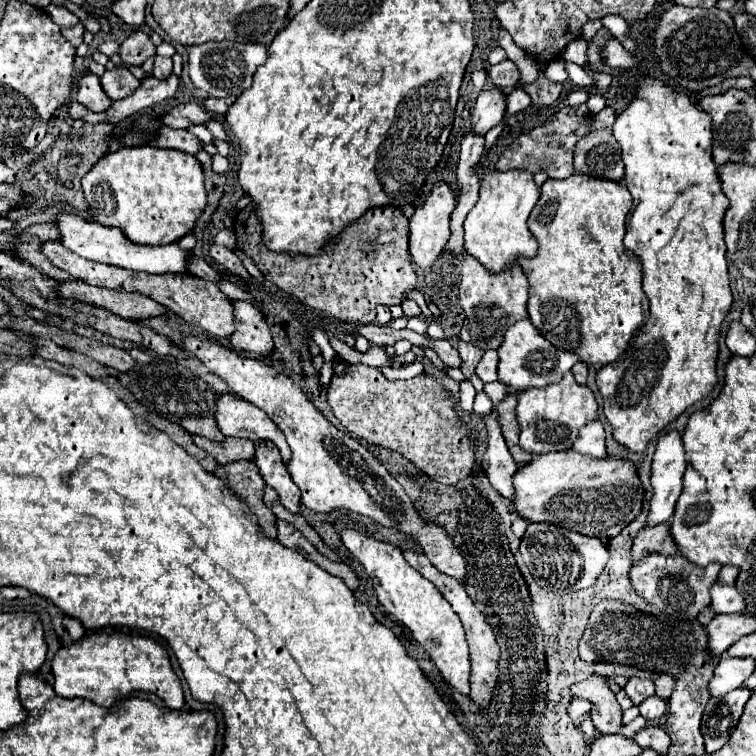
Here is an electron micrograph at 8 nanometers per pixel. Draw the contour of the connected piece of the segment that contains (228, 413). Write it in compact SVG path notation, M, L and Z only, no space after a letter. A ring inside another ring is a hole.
M220 394L216 422L224 436L232 438L248 438L248 440L270 440L278 446L284 464L288 464L288 458L292 458L292 452L288 448L288 442L280 428L256 406L250 402L244 402L242 398L234 398L230 394Z

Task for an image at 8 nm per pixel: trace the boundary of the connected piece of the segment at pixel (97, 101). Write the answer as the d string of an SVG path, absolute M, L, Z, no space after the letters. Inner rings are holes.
M86 72L86 74L82 74L82 76L78 78L76 86L78 86L78 88L76 88L76 96L74 96L74 98L76 98L80 104L84 104L88 110L92 110L92 112L104 112L104 110L108 110L108 106L112 104L112 100L104 94L98 76Z

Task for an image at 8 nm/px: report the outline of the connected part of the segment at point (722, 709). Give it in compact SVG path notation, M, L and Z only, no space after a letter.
M742 686L720 698L708 700L702 716L702 736L704 736L706 754L720 750L728 742L728 736L736 728L748 698L750 690Z

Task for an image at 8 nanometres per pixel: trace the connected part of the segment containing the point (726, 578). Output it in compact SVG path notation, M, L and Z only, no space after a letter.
M722 566L720 576L718 576L720 584L734 584L736 578L738 578L738 568L736 566Z

